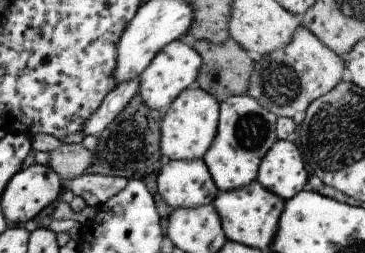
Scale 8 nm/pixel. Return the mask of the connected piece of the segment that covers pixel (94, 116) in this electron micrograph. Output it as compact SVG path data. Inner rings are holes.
M138 77L132 81L115 86L104 95L98 108L82 123L81 130L85 135L97 136L106 128L114 117L128 104L132 95L138 92Z

